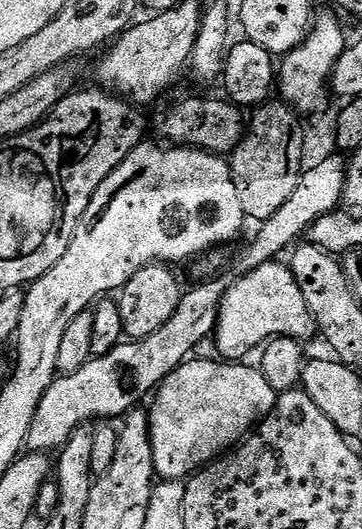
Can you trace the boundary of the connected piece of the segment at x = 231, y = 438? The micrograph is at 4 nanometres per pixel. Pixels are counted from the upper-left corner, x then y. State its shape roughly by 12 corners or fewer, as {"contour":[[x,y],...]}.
{"contour":[[179,364],[147,411],[153,470],[188,480],[279,394],[256,366]]}

